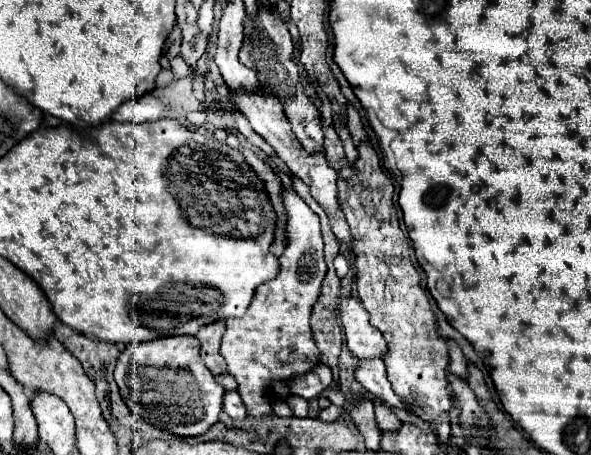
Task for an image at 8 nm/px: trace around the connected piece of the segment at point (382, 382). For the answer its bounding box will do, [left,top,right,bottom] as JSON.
[353,359,405,409]

